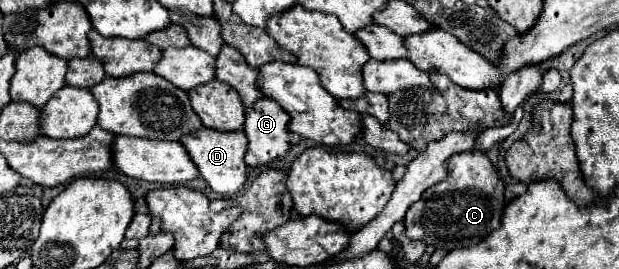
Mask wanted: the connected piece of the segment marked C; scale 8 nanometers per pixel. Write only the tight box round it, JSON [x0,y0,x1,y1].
[404,152,504,250]

